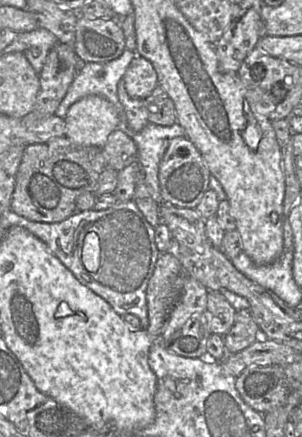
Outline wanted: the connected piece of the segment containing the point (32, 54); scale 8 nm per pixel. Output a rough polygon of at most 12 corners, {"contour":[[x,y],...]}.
{"contour":[[39,27],[19,32],[27,48],[23,52],[39,74],[49,51],[59,42]]}

